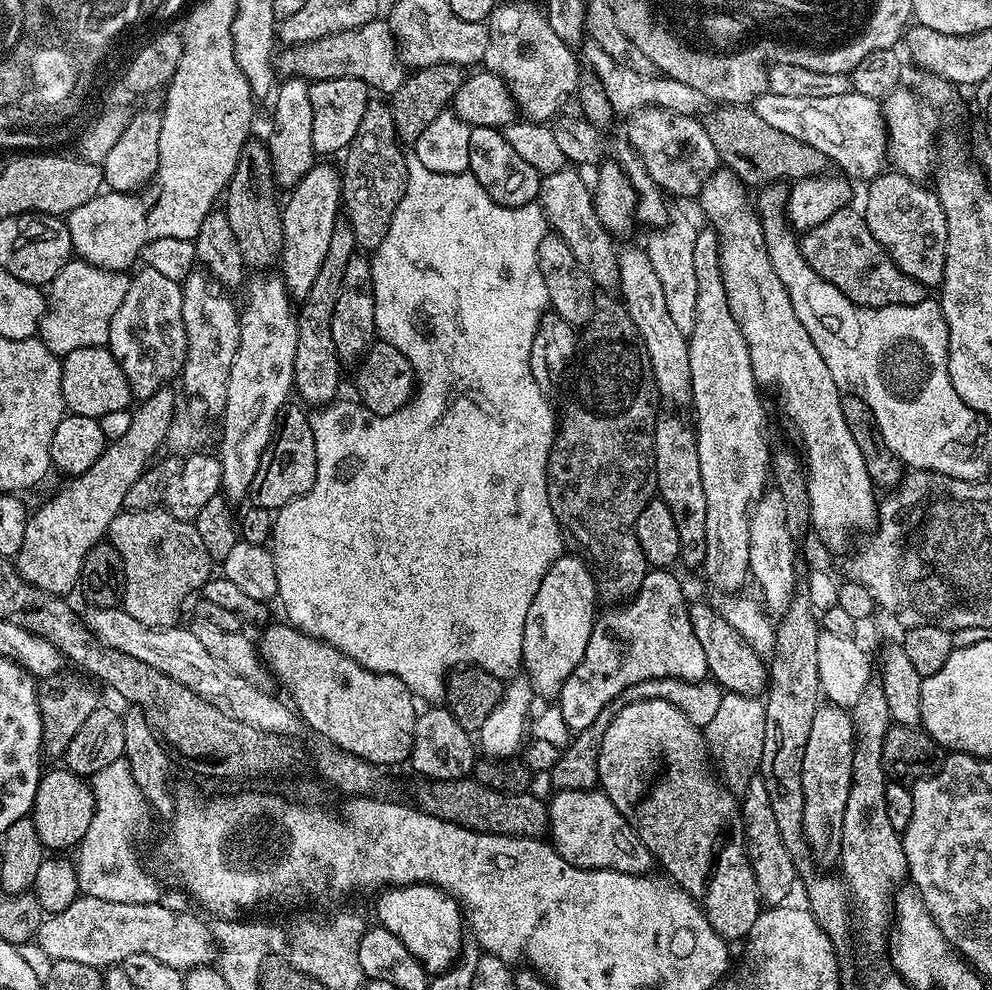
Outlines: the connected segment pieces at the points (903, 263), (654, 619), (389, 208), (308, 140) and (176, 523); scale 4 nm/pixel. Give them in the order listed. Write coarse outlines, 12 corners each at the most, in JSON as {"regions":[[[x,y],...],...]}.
{"regions":[[[895,170],[867,185],[862,215],[902,274],[939,286],[946,214]],[[672,570],[597,615],[558,707],[573,733],[654,678],[709,679]],[[369,99],[343,153],[342,212],[382,246],[408,162],[389,105]],[[279,81],[272,104],[276,183],[291,190],[317,163],[312,84]],[[163,506],[121,510],[107,539],[148,556],[148,620],[214,576],[195,523]]]}

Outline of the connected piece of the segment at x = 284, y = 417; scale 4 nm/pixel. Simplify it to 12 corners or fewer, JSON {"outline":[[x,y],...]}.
{"outline":[[278,410],[250,500],[278,510],[314,486],[309,413]]}

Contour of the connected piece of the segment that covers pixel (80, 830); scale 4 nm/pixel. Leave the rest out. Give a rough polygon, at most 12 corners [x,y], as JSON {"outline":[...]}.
{"outline":[[66,766],[45,771],[30,819],[45,849],[75,849],[95,796]]}

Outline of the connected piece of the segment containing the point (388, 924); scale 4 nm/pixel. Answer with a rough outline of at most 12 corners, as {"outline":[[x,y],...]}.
{"outline":[[432,884],[379,893],[379,927],[430,974],[466,943],[462,906]]}

